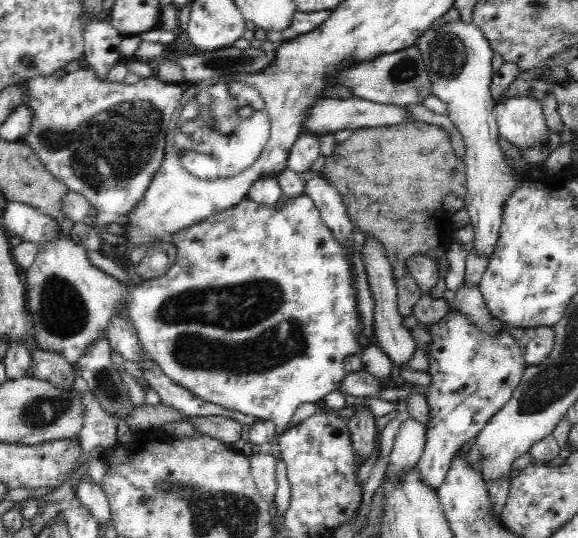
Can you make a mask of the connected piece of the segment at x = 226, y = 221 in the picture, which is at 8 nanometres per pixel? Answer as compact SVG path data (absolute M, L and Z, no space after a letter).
M308 195L291 198L283 206L283 210L269 210L267 205L255 204L255 201L243 199L230 209L214 213L200 223L181 229L169 240L177 249L175 264L163 276L145 279L141 284L132 283L131 280L123 284L114 276L109 276L91 265L85 248L74 244L69 237L59 236L58 239L51 240L51 243L36 244L38 253L29 270L25 272L27 284L24 284L24 288L27 288L28 314L35 325L34 344L40 350L60 354L67 362L76 364L97 339L105 337L108 340L110 320L121 315L132 322L143 350L173 382L186 388L191 394L199 396L200 399L219 405L225 410L241 412L247 416L251 414L262 420L272 420L275 423L275 434L273 434L273 440L269 440L267 449L275 461L282 461L279 439L291 422L297 406L305 402L321 400L323 396L337 389L339 382L345 378L346 374L343 360L346 360L347 356L359 355L361 352L361 346L357 344L357 336L361 336L362 322L359 321L359 312L355 309L357 299L355 299L353 273L351 273L351 262L347 259L345 247L331 235L331 228L323 223L318 208Z

